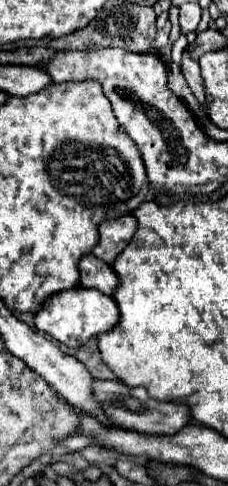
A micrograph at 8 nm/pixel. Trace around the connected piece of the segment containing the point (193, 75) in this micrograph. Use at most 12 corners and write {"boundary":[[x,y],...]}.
{"boundary":[[183,50],[181,70],[195,98],[203,106],[203,82],[199,62]]}

